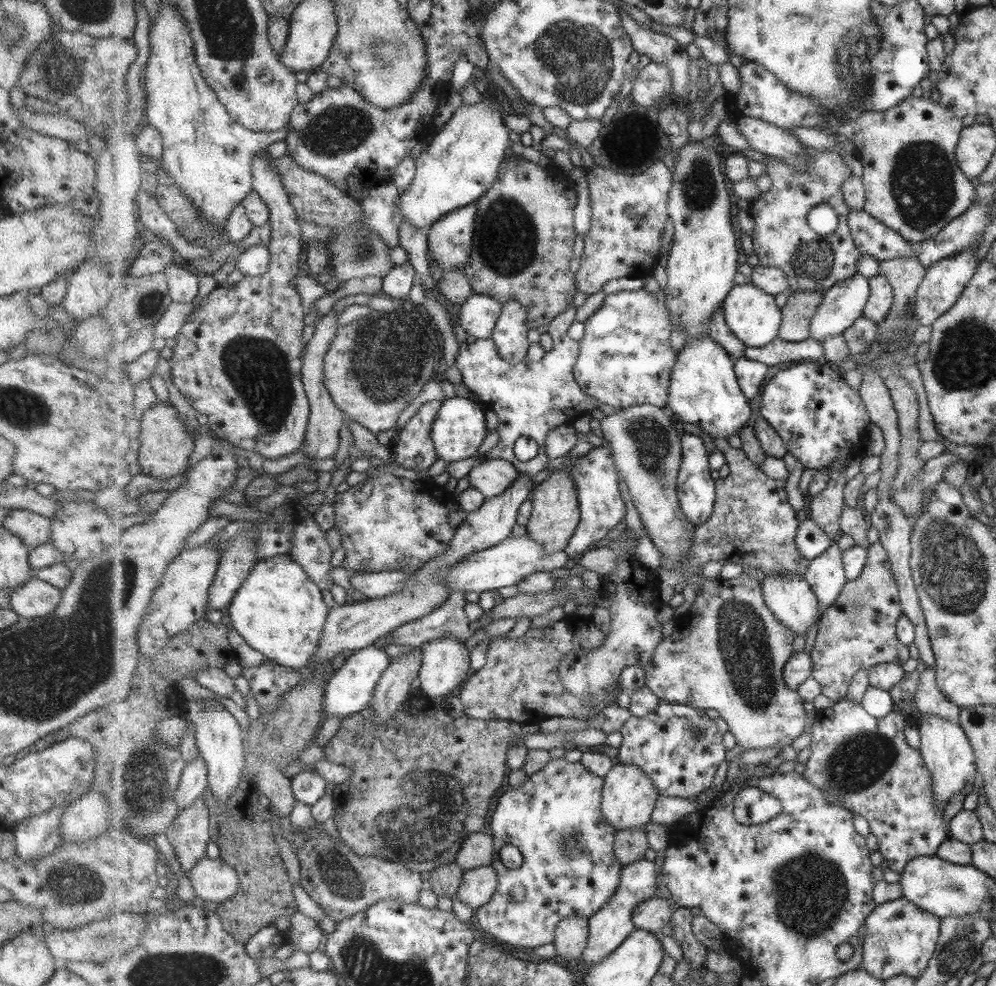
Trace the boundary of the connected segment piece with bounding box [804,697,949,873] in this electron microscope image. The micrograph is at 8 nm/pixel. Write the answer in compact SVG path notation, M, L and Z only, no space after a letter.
M848 697L837 701L833 707L817 710L815 716L805 778L816 784L829 798L829 802L835 804L839 801L847 810L867 820L870 832L877 838L879 850L891 870L902 873L914 858L933 856L949 835L942 810L937 810L933 798L932 775L927 774L917 749L909 746L905 740L905 726L909 716L901 715L894 707L889 716L875 718L862 704Z

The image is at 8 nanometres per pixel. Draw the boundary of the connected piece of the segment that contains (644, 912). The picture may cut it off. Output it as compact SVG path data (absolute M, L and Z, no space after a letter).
M654 896L646 905L641 904L634 914L634 922L637 930L648 930L652 933L659 933L672 922L674 910L669 900L661 896Z

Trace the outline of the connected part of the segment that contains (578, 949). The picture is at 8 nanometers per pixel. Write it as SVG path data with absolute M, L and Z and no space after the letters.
M582 916L567 917L555 930L554 946L559 956L574 961L582 958L590 935L590 919Z

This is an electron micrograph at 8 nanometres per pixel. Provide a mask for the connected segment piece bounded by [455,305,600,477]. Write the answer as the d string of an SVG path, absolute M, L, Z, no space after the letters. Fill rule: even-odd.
M571 306L560 314L549 325L549 331L554 347L546 352L538 361L523 360L521 363L507 362L492 339L477 339L473 344L460 343L460 351L455 365L462 375L463 383L469 391L479 396L483 406L492 409L498 417L496 430L499 442L489 450L485 457L512 462L521 473L543 477L549 464L547 454L547 439L551 430L561 425L571 425L589 410L597 409L600 401L588 395L574 377L574 370L580 357L580 342L569 338L567 330L575 322L577 309ZM522 436L528 436L539 442L537 458L529 462L521 462L515 456L515 442Z

